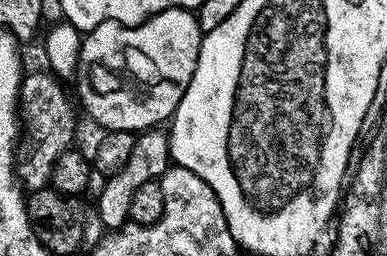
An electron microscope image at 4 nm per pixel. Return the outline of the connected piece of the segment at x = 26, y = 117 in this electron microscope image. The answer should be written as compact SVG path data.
M51 71L44 72L28 72L19 85L19 107L17 112L21 118L22 128L25 130L25 136L22 138L21 152L17 157L17 172L24 190L27 191L45 189L50 186L57 159L63 154L64 147L72 144L71 136L75 133L75 113L71 110L66 95L63 94L61 87L63 85L60 79Z

